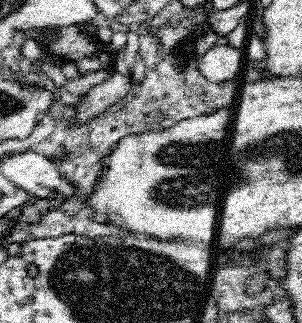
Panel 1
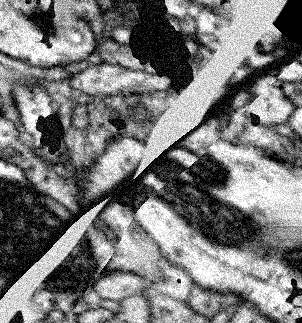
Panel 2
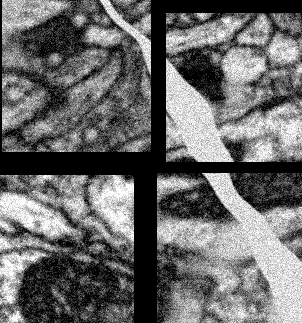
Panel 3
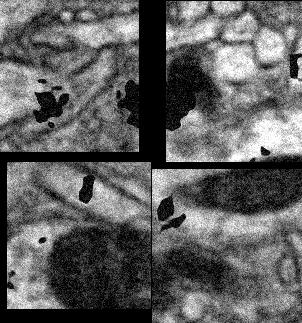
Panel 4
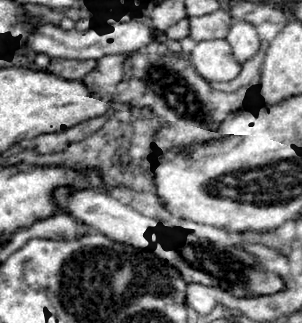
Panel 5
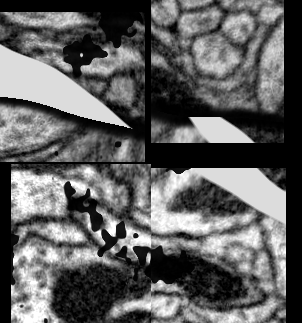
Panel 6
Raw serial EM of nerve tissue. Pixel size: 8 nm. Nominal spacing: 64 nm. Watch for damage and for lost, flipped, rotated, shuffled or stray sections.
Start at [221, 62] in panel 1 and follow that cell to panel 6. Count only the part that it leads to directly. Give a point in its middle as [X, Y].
[215, 56]

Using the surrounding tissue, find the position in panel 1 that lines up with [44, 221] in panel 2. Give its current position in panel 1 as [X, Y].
[116, 258]

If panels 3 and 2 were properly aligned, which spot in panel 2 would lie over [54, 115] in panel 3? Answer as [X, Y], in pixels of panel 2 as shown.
[96, 78]

